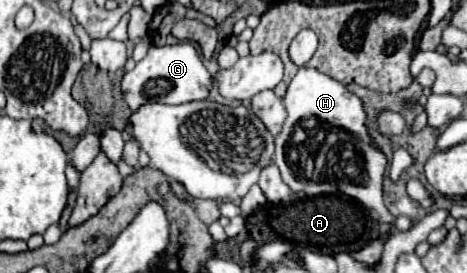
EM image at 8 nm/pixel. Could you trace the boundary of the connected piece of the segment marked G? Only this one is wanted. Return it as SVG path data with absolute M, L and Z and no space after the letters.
M179 42L173 46L151 46L147 56L131 72L125 72L121 80L123 98L131 110L139 108L139 104L145 102L185 104L193 100L205 100L211 92L211 86L213 78L191 42Z

